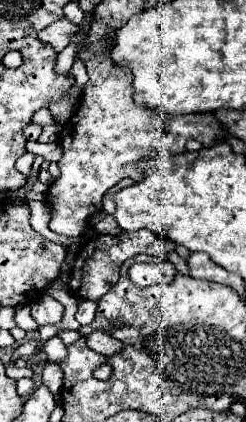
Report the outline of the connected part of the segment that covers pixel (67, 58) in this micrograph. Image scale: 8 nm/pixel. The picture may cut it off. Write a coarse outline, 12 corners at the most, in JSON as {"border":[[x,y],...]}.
{"border":[[78,32],[70,46],[58,54],[56,74],[68,76],[76,58],[76,44],[82,40]]}

